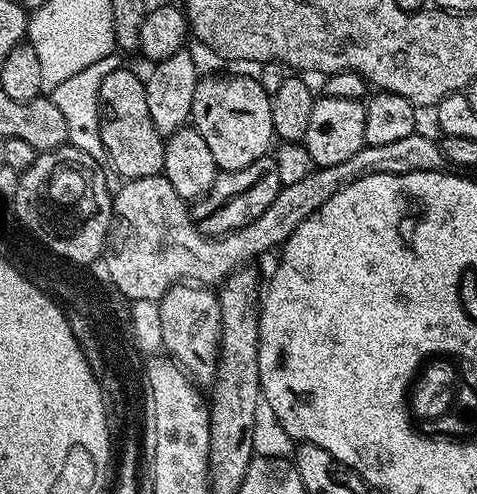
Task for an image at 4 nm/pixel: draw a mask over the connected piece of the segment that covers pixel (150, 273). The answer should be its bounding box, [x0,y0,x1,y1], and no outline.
[104,130,446,302]

